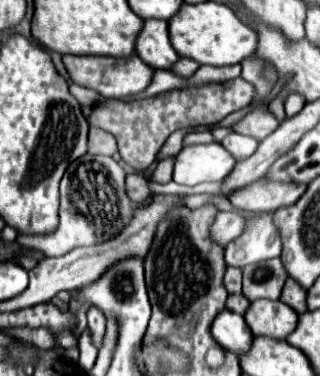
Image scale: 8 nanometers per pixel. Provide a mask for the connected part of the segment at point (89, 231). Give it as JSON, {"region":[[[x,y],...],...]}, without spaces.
{"region":[[[84,154],[80,160],[74,160],[68,166],[68,170],[60,182],[60,226],[56,228],[56,232],[46,234],[46,236],[18,236],[16,244],[28,252],[36,250],[36,252],[42,252],[44,256],[64,256],[74,248],[96,246],[96,244],[116,238],[130,224],[130,220],[136,214],[136,206],[126,194],[124,180],[126,180],[126,172],[114,158]]]}

